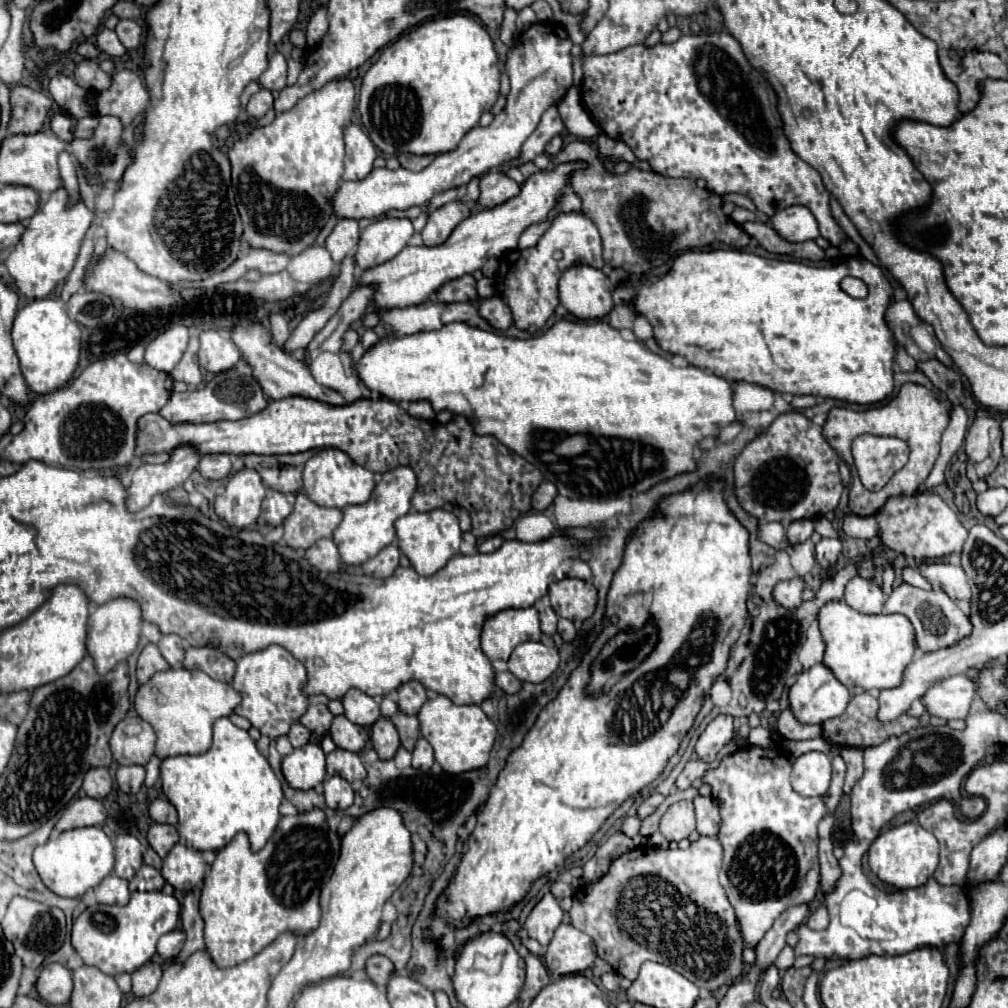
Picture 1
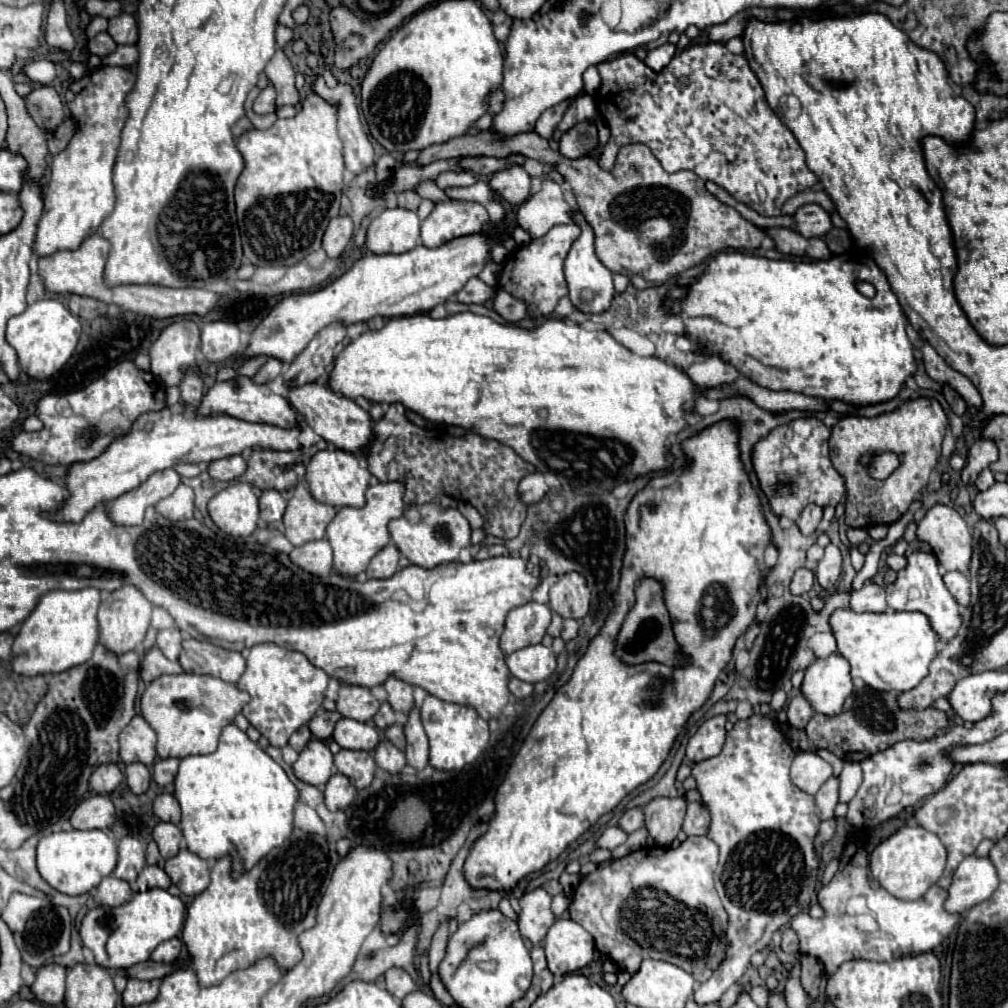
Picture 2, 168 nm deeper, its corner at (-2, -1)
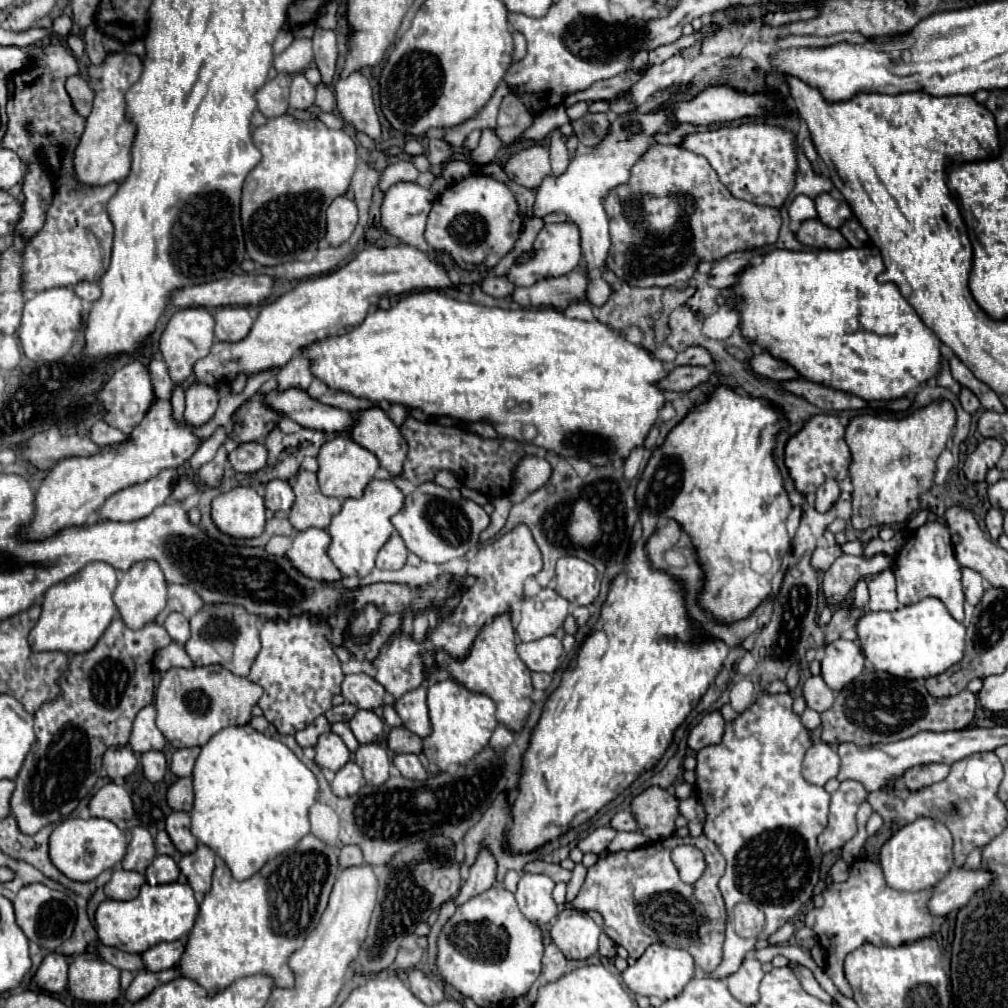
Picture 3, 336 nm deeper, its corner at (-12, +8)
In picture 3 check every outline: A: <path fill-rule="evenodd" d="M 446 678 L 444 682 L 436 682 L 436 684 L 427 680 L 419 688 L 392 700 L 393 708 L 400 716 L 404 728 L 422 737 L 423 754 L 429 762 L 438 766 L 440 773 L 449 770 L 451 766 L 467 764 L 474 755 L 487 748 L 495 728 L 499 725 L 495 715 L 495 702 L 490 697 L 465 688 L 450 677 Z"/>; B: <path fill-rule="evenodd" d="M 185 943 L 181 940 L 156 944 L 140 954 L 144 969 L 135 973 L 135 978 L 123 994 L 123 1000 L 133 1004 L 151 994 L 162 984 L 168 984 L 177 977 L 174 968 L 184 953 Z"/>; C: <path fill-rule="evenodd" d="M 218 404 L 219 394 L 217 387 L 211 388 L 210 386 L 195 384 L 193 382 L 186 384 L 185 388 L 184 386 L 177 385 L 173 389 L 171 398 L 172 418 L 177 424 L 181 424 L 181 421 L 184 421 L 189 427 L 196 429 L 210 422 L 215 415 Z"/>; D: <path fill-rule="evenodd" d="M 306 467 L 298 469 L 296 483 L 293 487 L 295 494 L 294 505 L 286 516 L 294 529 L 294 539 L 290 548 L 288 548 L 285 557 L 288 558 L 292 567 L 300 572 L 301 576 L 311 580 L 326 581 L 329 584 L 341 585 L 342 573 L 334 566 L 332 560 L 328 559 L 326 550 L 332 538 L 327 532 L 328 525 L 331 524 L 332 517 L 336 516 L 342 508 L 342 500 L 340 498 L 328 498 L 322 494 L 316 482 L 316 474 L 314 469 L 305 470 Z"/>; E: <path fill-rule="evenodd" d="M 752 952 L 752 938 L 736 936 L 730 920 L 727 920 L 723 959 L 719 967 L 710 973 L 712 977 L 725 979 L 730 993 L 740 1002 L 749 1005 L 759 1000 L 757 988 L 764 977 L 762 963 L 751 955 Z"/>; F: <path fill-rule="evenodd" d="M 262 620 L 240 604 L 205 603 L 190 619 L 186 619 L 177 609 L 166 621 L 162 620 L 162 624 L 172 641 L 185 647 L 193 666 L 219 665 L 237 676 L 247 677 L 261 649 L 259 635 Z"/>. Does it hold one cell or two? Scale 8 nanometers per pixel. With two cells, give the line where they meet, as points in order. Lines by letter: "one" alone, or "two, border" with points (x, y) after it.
A: two, border (430, 682), (426, 691), (426, 704), (431, 731), (422, 739)
B: two, border (144, 969), (149, 971), (161, 971), (170, 967), (173, 969)
C: two, border (185, 388), (184, 404), (183, 420)
D: two, border (326, 529), (312, 526), (294, 531)
E: two, border (750, 955), (738, 967), (725, 979)
F: two, border (189, 619), (188, 627), (190, 634), (184, 644), (185, 646)

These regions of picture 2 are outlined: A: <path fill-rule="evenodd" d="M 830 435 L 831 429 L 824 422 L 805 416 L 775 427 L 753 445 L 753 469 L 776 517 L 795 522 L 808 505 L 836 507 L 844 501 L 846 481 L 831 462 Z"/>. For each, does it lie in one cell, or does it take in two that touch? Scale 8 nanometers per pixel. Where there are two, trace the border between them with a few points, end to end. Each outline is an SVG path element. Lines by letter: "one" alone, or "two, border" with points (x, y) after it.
A: one

